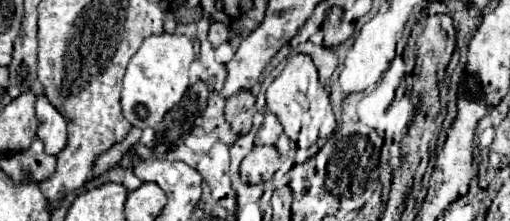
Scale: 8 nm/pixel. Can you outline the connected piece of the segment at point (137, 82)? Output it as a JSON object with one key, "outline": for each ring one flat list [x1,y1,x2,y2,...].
{"outline":[[150,35,144,39,138,53,130,59,124,89,122,89,122,113,124,117,138,129,154,127,162,121,162,117,182,99,186,89,190,87,188,67,194,61,194,45,186,35]]}

